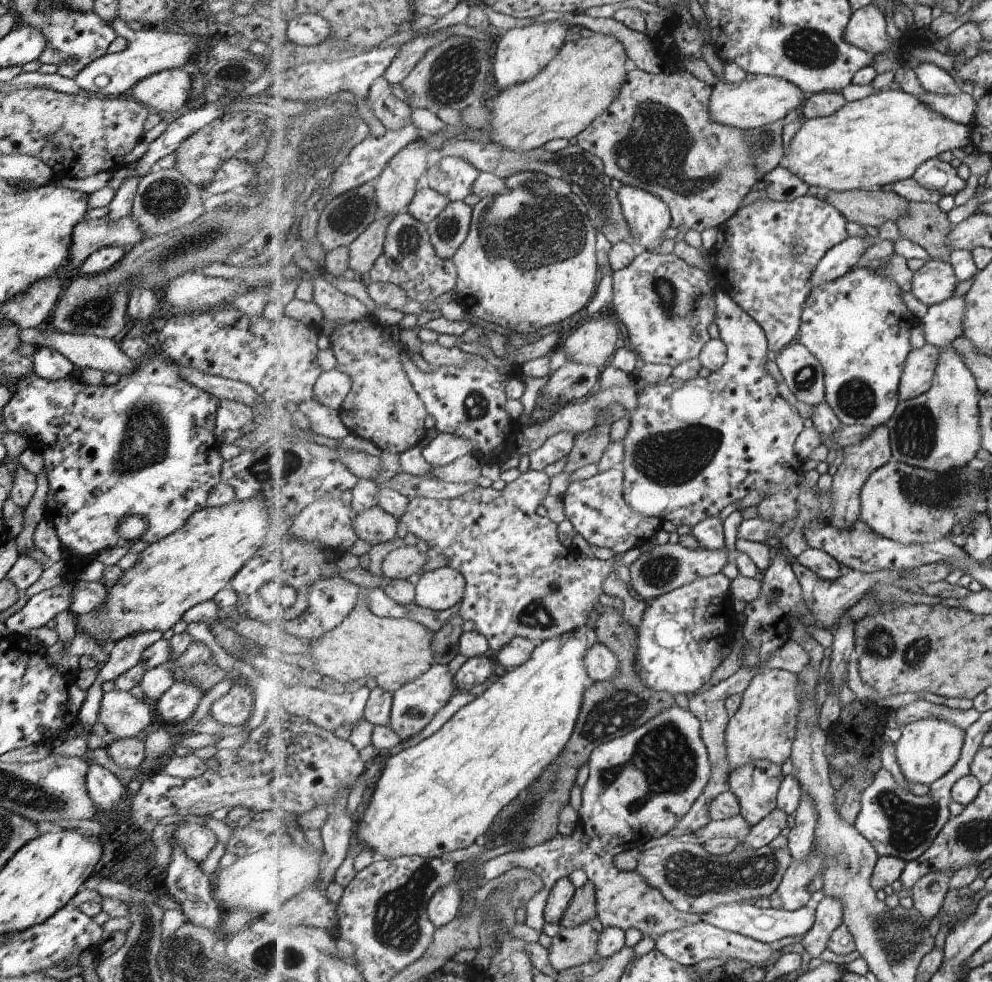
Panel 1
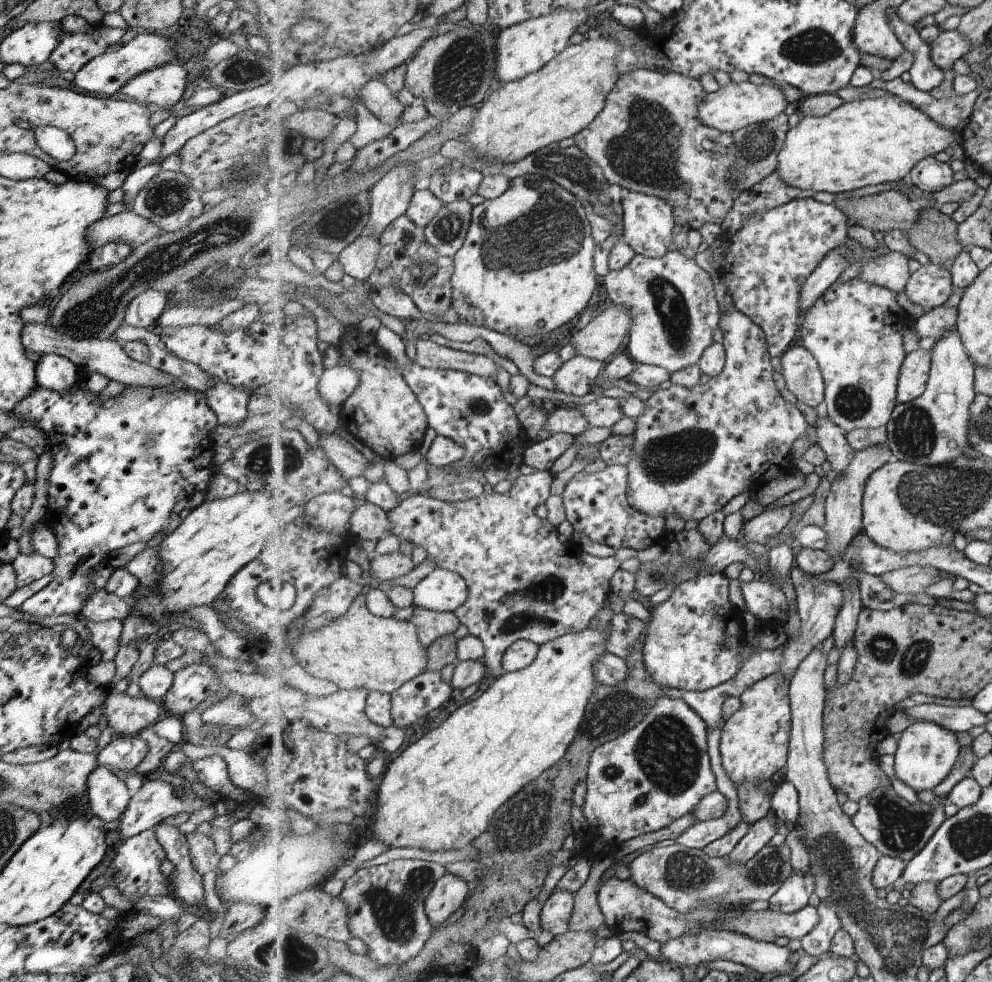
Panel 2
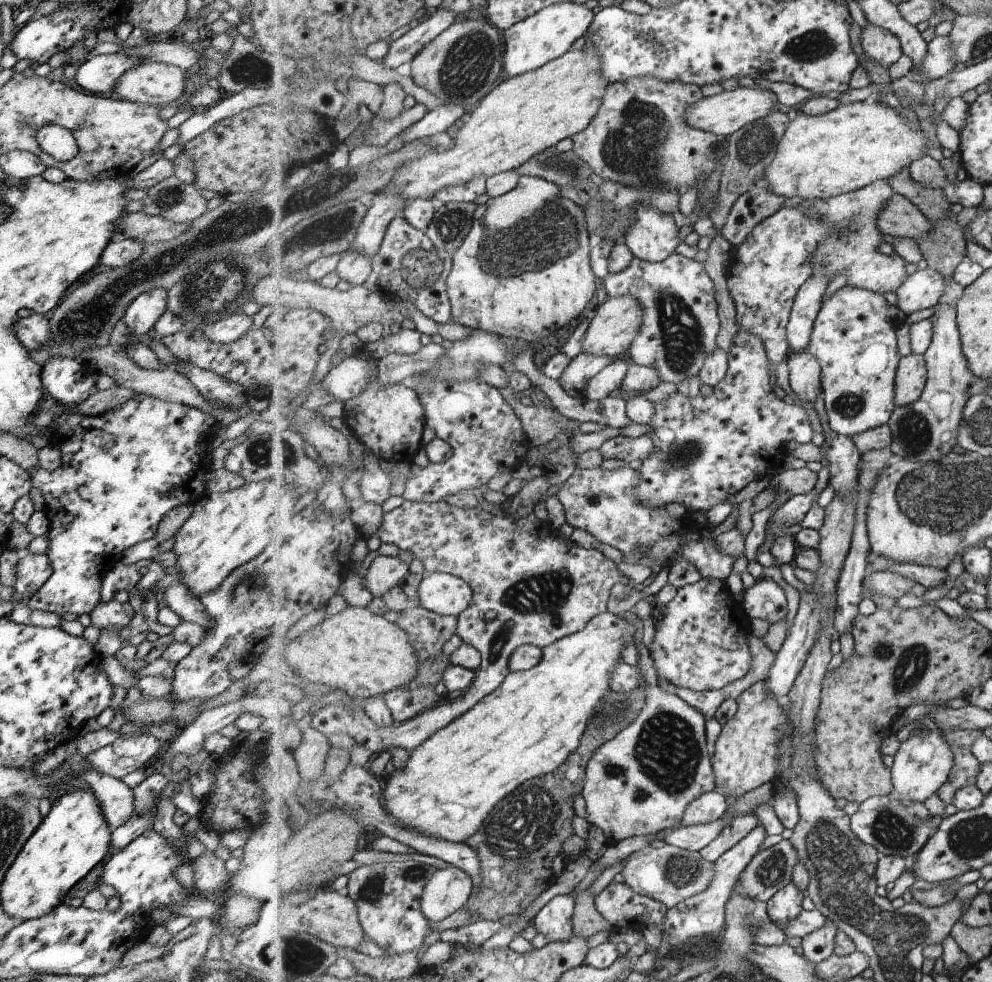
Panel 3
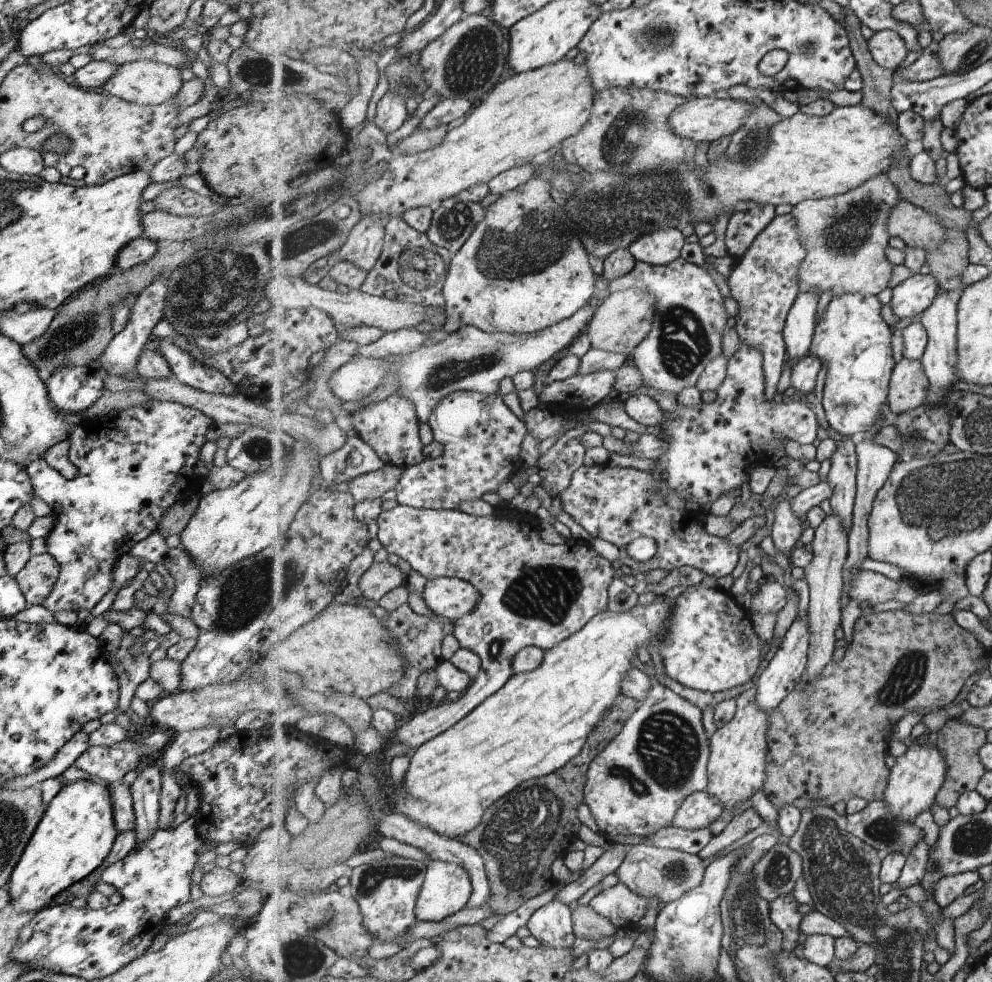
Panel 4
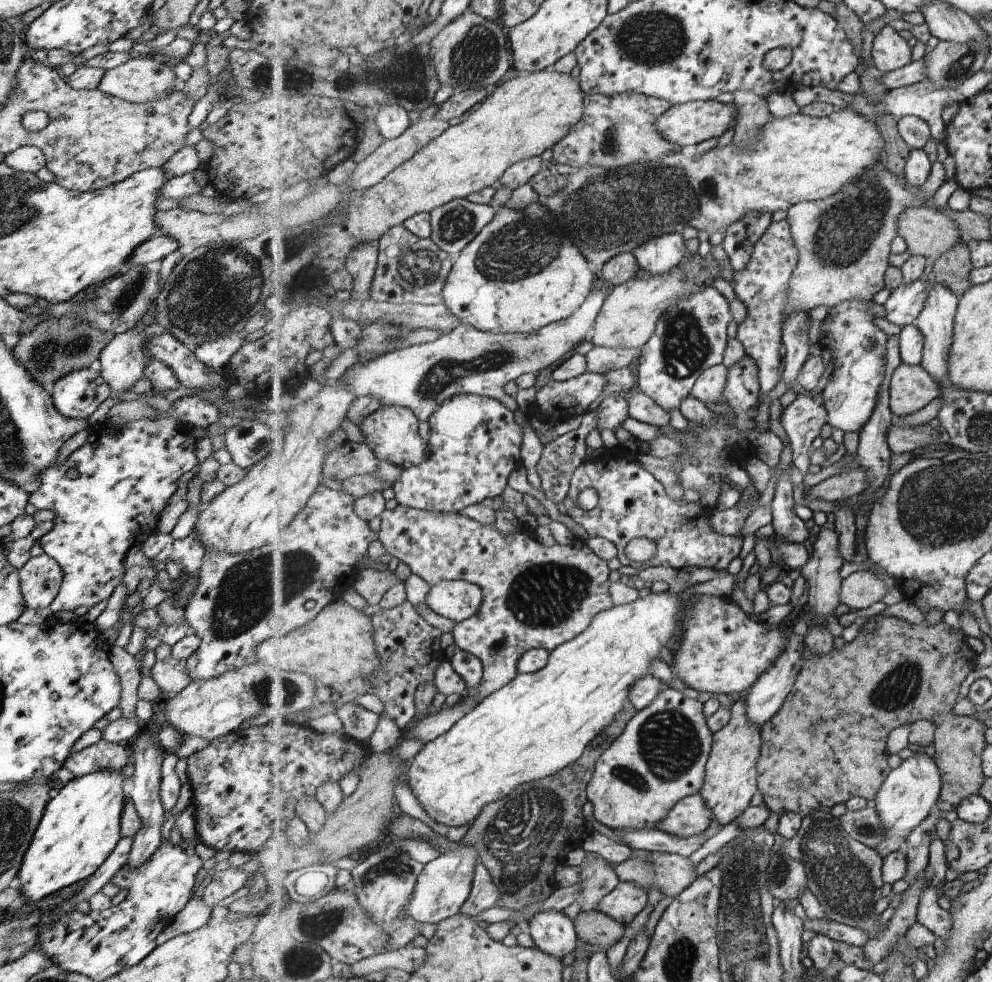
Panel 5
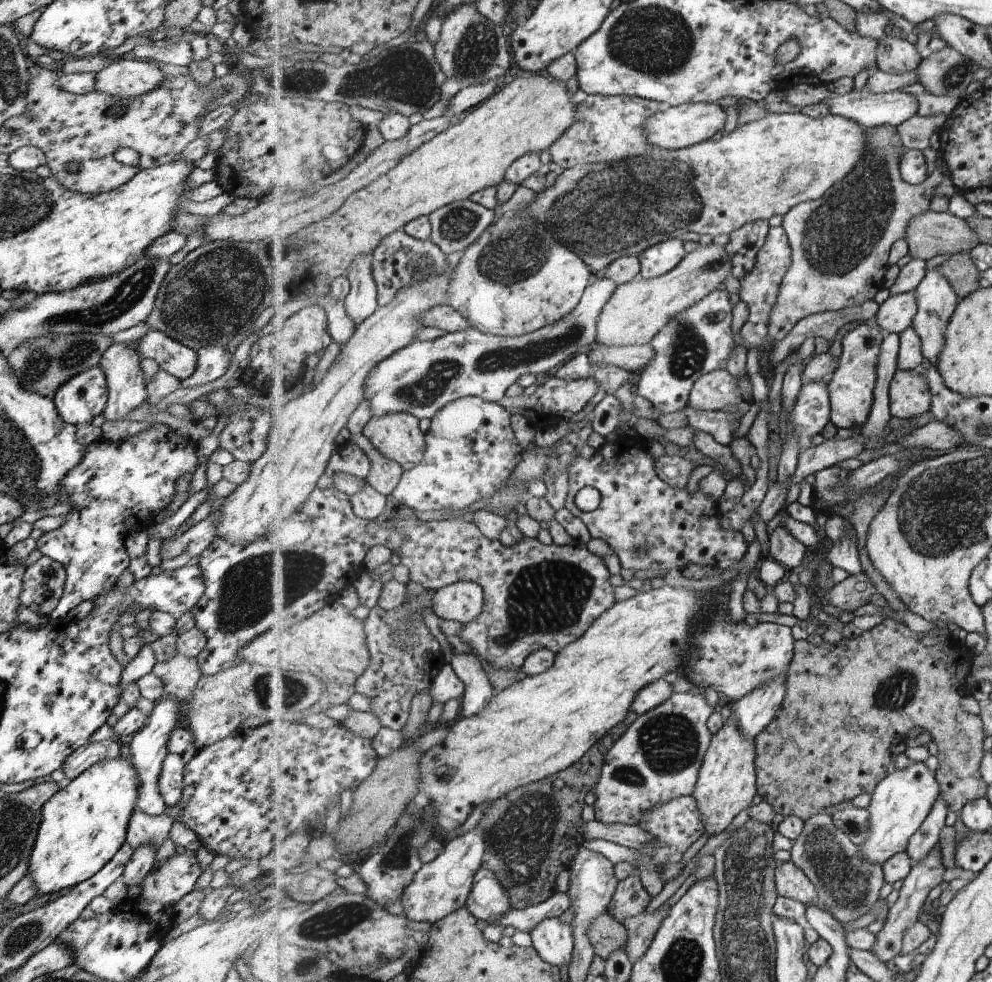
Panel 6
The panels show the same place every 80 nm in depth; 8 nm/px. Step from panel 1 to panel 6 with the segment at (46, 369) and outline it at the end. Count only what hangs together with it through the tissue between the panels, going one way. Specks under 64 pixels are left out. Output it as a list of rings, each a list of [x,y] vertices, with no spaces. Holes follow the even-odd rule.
[[[96,366],[73,376],[51,398],[59,418],[77,427],[102,413],[107,396],[105,376]]]

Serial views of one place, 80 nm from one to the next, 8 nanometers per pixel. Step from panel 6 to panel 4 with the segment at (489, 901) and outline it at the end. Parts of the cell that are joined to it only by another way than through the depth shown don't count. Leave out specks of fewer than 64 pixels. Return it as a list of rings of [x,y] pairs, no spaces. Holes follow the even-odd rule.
[[[378,810],[377,816],[379,818],[378,831],[383,837],[395,838],[399,840],[399,842],[405,842],[405,844],[411,844],[411,846],[415,846],[415,848],[421,848],[423,852],[427,852],[427,854],[431,856],[432,860],[440,859],[444,862],[461,864],[465,870],[469,870],[469,875],[472,879],[473,895],[469,902],[467,902],[466,908],[472,909],[487,906],[489,900],[491,900],[489,896],[492,895],[492,891],[483,856],[481,856],[477,850],[468,846],[465,842],[461,842],[459,839],[443,836],[443,834],[431,830],[429,826],[421,826],[421,822],[415,822],[415,820],[407,818],[405,814]]]

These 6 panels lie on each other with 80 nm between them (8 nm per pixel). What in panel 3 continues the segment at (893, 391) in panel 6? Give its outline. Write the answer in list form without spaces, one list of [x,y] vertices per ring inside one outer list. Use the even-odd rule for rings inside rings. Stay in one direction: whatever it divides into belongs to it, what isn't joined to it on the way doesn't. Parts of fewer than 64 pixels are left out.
[[[913,354],[901,359],[896,372],[896,406],[911,406],[928,384],[928,366],[924,355]]]

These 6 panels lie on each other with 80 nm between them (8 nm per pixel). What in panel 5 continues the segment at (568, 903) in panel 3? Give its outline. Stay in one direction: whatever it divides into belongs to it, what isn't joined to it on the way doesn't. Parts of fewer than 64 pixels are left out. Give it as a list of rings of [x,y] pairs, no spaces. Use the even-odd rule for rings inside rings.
[[[543,910],[535,914],[526,929],[534,939],[535,947],[561,959],[575,951],[581,942],[575,920],[557,910]]]

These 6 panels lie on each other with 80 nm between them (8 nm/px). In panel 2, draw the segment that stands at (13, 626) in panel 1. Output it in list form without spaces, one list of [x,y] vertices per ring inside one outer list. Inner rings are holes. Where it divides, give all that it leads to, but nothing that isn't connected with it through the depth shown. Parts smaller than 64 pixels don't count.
[[[35,384],[32,391],[26,394],[7,415],[14,416],[19,419],[19,422],[30,422],[30,424],[44,432],[47,438],[54,437],[58,440],[58,446],[55,446],[55,452],[51,453],[51,471],[47,479],[48,494],[47,506],[44,513],[45,524],[48,524],[54,532],[58,544],[57,556],[53,558],[54,569],[53,580],[33,594],[20,604],[20,611],[23,612],[25,622],[33,620],[33,618],[45,618],[45,616],[59,616],[60,614],[74,614],[79,615],[81,605],[84,603],[85,598],[92,593],[95,589],[91,582],[87,579],[87,572],[96,564],[105,563],[110,555],[110,552],[118,548],[130,545],[133,543],[145,543],[149,538],[153,538],[155,534],[169,534],[175,527],[182,521],[182,514],[193,510],[207,499],[206,488],[203,484],[208,484],[217,470],[213,468],[214,445],[211,441],[211,430],[217,425],[216,416],[213,411],[208,407],[205,400],[204,392],[198,392],[193,389],[184,389],[183,387],[172,387],[171,385],[162,387],[140,387],[140,386],[124,386],[118,395],[106,399],[100,399],[99,393],[90,392],[83,385],[79,387],[69,387],[64,391],[51,390]]]

